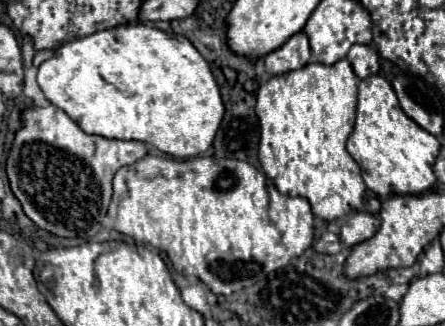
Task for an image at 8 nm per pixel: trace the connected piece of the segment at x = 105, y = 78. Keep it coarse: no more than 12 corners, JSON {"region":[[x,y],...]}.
{"region":[[141,23],[61,45],[43,95],[85,133],[179,159],[225,113],[189,39]]}

